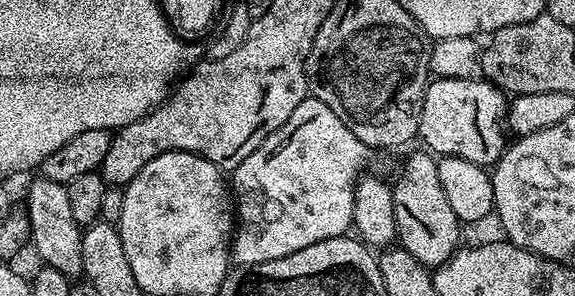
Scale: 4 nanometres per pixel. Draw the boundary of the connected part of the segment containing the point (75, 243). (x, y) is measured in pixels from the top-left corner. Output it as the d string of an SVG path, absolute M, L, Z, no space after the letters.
M36 176L36 181L27 189L27 206L25 212L29 219L31 235L30 244L35 244L39 252L40 262L61 271L61 275L72 279L83 277L83 260L81 259L81 239L83 229L73 219L69 203L69 191L66 185L53 183L53 179Z

